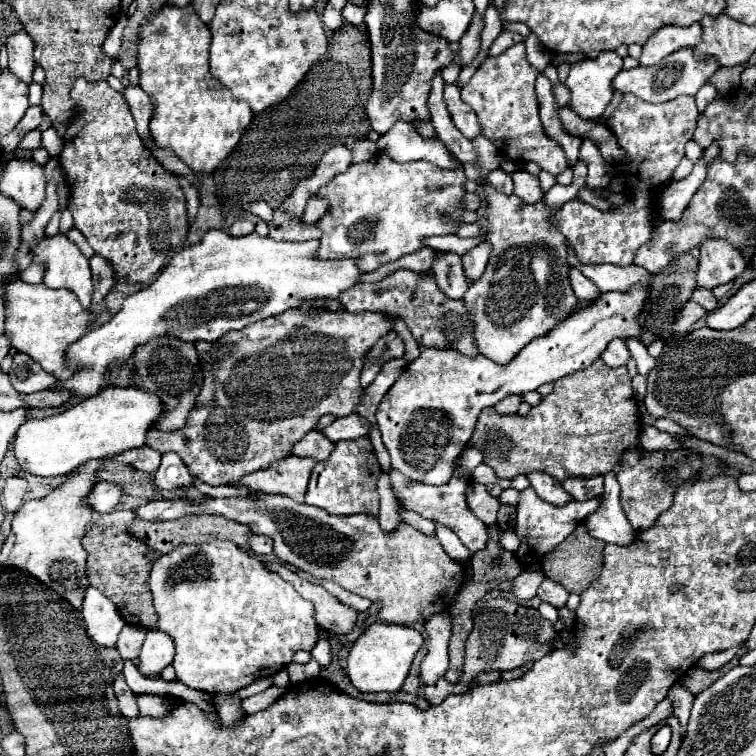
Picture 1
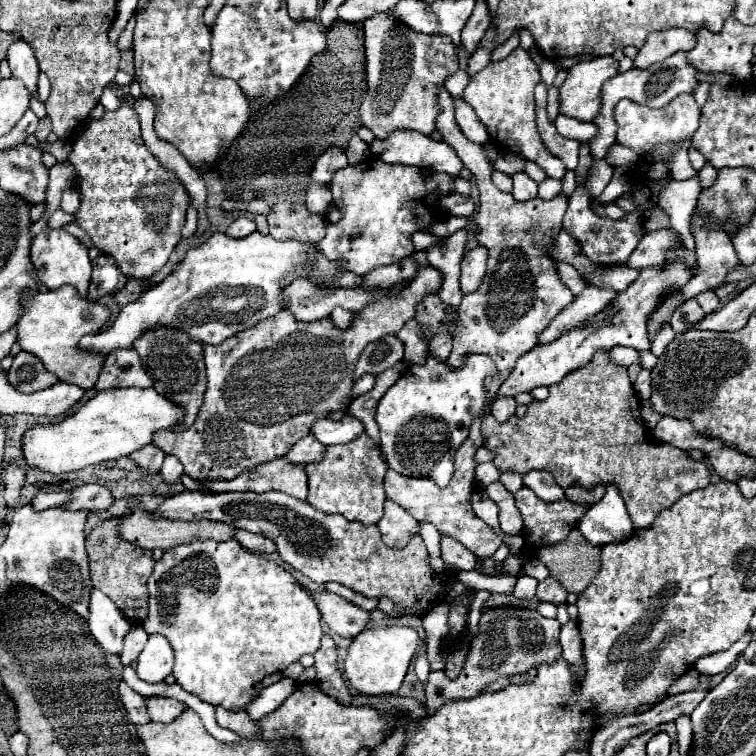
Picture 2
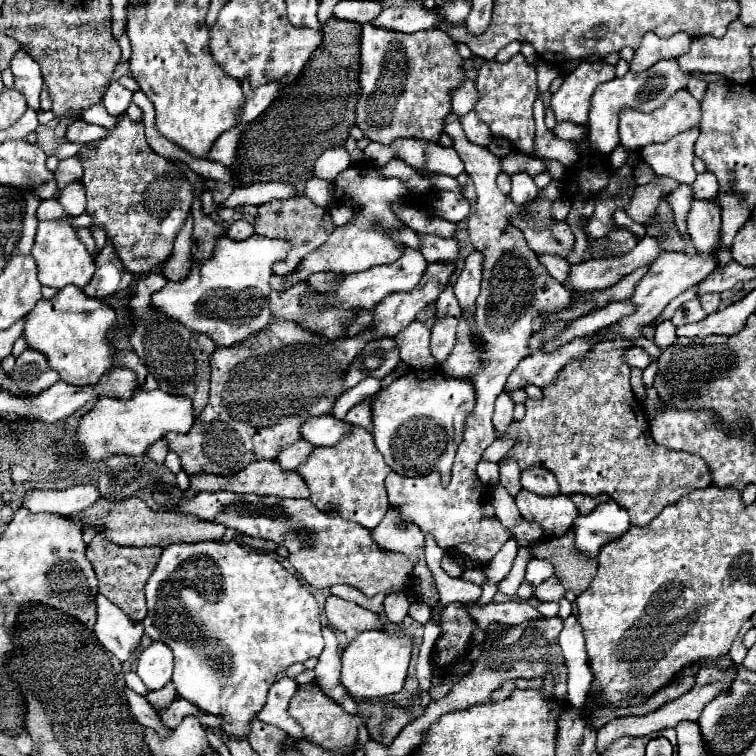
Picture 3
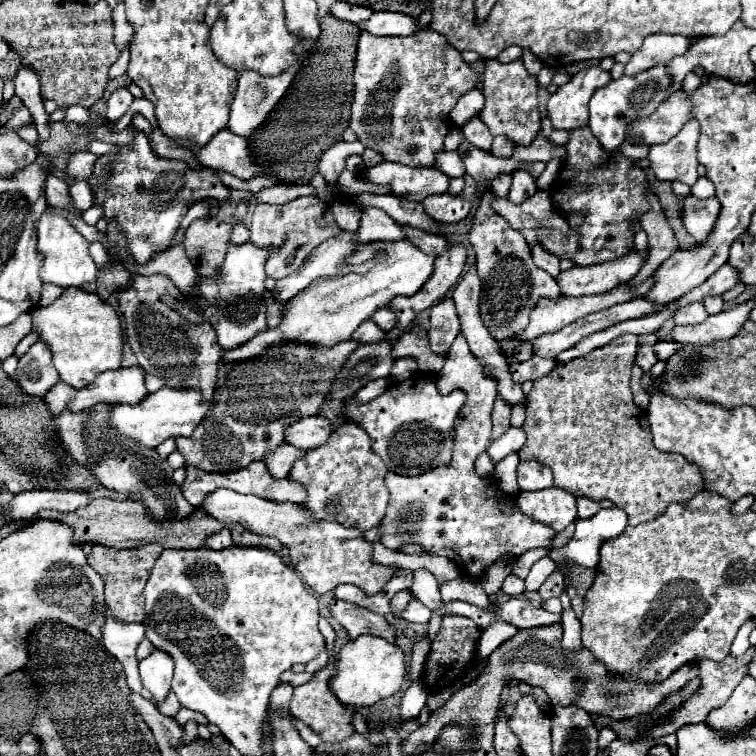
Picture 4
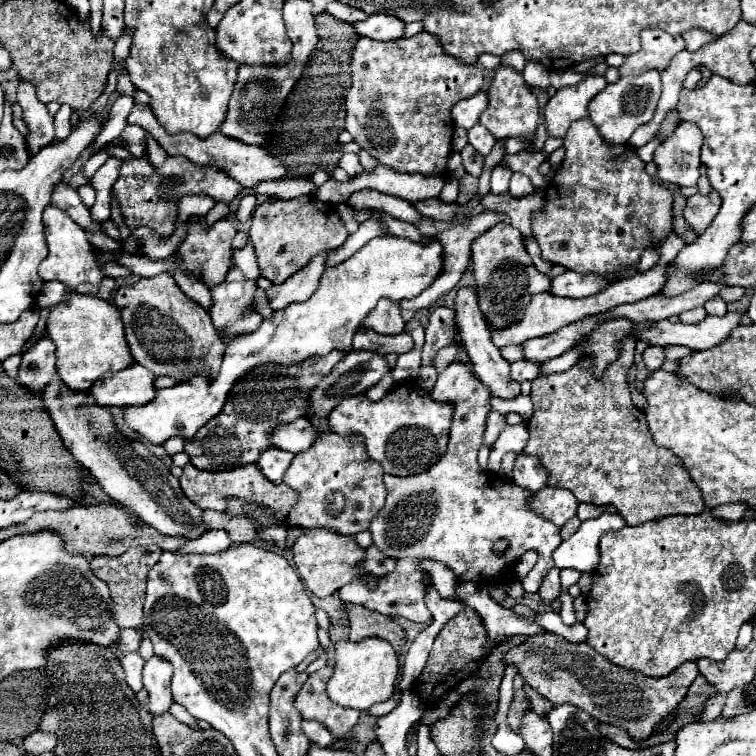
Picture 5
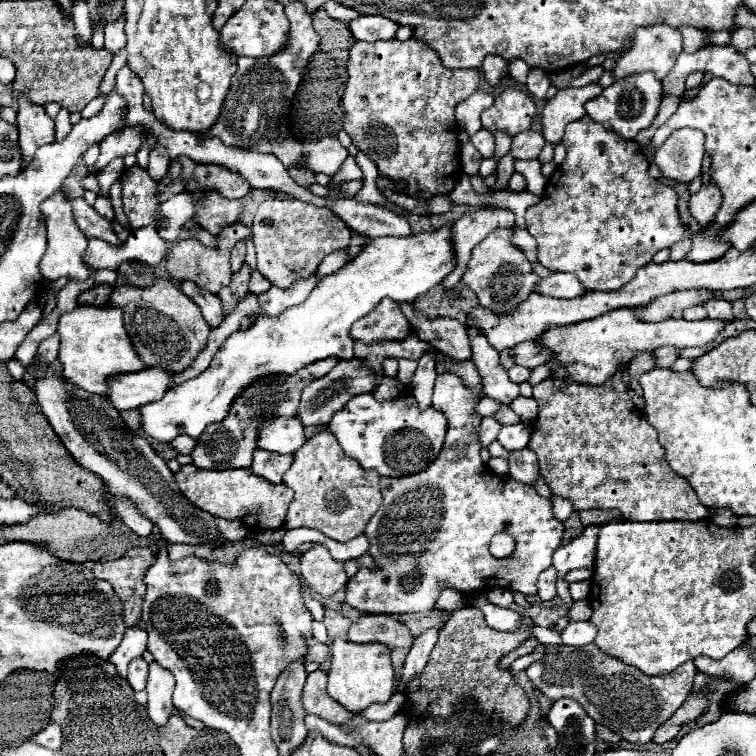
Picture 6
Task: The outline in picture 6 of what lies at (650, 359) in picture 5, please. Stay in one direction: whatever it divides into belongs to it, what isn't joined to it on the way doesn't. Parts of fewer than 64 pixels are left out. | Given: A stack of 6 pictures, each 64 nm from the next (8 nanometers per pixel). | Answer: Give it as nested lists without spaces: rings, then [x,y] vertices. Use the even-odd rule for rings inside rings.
[[[664,346],[664,348],[658,348],[656,352],[652,352],[652,356],[654,356],[654,362],[658,368],[670,368],[670,364],[678,358],[678,348]]]

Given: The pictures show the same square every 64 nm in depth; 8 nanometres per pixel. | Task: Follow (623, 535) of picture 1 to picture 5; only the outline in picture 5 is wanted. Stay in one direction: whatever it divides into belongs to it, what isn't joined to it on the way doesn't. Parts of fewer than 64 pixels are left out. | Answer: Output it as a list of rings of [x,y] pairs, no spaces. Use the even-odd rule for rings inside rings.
[[[604,512],[594,520],[586,520],[580,528],[562,542],[552,558],[556,568],[574,568],[580,572],[594,572],[598,566],[598,544],[608,532],[618,532],[626,526],[624,518],[616,512]]]

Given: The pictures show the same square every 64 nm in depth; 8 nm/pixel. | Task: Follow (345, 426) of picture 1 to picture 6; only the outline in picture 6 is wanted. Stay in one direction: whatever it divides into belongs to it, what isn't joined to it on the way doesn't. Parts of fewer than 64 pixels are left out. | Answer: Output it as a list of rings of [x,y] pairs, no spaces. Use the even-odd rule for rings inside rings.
[[[278,418],[260,428],[258,448],[280,454],[294,454],[304,446],[306,440],[306,428],[298,418]]]

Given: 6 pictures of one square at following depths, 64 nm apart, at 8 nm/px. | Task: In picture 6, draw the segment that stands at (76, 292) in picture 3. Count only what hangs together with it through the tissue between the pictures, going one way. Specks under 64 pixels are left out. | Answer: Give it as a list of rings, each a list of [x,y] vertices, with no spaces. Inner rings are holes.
[[[78,304],[72,312],[60,314],[56,334],[60,336],[58,360],[62,364],[62,376],[72,386],[84,388],[90,394],[104,394],[106,378],[112,374],[136,372],[144,368],[126,334],[120,308]]]

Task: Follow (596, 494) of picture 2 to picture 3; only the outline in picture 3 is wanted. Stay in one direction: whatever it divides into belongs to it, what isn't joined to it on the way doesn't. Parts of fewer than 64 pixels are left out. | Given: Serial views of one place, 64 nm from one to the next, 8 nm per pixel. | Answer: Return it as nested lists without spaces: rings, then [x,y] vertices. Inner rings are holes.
[[[572,494],[570,500],[576,504],[576,508],[580,510],[580,514],[588,514],[594,506],[606,502],[606,494],[598,494],[598,496],[588,496],[588,494]]]

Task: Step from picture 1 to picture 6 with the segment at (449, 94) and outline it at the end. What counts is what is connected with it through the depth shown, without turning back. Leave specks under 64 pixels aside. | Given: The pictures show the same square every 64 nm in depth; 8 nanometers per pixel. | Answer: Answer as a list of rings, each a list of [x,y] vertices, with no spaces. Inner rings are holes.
[[[486,128],[478,130],[474,136],[470,136],[470,142],[476,146],[476,150],[484,156],[490,158],[494,154],[494,136],[492,132],[488,132]]]

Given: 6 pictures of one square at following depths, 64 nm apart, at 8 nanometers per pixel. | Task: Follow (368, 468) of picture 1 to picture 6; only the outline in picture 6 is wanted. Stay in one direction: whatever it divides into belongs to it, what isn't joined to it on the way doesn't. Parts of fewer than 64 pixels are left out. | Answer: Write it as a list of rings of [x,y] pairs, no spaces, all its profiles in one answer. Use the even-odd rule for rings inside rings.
[[[328,430],[312,436],[304,448],[294,454],[294,462],[284,474],[284,484],[294,490],[284,526],[314,528],[338,542],[348,542],[362,534],[368,520],[382,504],[380,476],[376,470],[364,470],[358,460],[346,456],[336,436]]]

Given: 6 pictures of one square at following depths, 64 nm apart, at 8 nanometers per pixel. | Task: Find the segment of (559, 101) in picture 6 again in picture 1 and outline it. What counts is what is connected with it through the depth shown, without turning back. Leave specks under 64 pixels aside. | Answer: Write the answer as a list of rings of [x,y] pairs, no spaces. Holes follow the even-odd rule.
[[[614,50],[600,52],[594,60],[580,60],[572,64],[566,78],[566,88],[572,92],[570,106],[580,118],[596,120],[602,116],[614,96],[612,80],[622,70],[622,58]]]

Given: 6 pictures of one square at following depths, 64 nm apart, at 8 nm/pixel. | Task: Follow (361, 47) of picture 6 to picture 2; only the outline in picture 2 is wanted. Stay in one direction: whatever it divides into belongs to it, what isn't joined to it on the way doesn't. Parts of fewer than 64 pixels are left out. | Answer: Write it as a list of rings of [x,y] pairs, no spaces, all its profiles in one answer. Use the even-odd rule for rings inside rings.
[[[378,12],[372,18],[364,20],[366,36],[366,82],[368,94],[360,106],[360,118],[366,128],[370,128],[376,138],[388,136],[396,128],[412,128],[422,134],[430,134],[436,126],[436,88],[444,84],[444,78],[458,70],[458,48],[448,40],[448,36],[430,36],[412,30],[410,26],[392,20],[392,12]]]

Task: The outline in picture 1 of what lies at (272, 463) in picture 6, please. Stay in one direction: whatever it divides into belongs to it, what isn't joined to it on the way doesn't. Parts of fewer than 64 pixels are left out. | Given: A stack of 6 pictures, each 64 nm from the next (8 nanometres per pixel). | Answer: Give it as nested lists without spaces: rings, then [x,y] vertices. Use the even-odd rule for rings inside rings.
[[[312,430],[304,440],[300,440],[294,446],[294,454],[310,456],[310,458],[316,458],[320,462],[332,454],[332,448],[334,448],[334,442],[330,438],[322,436],[318,430]]]

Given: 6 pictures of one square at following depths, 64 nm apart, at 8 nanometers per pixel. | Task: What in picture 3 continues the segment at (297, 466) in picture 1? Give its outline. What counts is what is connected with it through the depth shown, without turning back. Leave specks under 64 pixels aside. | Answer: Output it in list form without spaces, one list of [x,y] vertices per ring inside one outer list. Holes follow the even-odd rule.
[[[276,460],[272,462],[256,462],[256,464],[248,464],[248,468],[240,470],[236,476],[212,476],[212,474],[202,474],[202,476],[190,476],[190,490],[184,492],[184,496],[194,496],[196,492],[220,492],[220,490],[228,490],[228,492],[252,492],[252,494],[260,494],[260,496],[284,496],[284,498],[308,498],[308,486],[304,482],[304,478],[300,478],[300,474],[296,470],[282,470],[280,464]]]

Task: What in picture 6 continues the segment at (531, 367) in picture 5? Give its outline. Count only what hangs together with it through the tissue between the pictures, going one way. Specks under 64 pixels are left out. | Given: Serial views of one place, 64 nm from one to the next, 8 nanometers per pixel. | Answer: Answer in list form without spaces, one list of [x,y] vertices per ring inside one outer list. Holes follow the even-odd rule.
[[[514,364],[512,368],[508,370],[508,376],[510,380],[513,382],[524,382],[524,380],[528,380],[530,378],[530,368],[524,368],[524,366],[518,366],[518,364]]]

